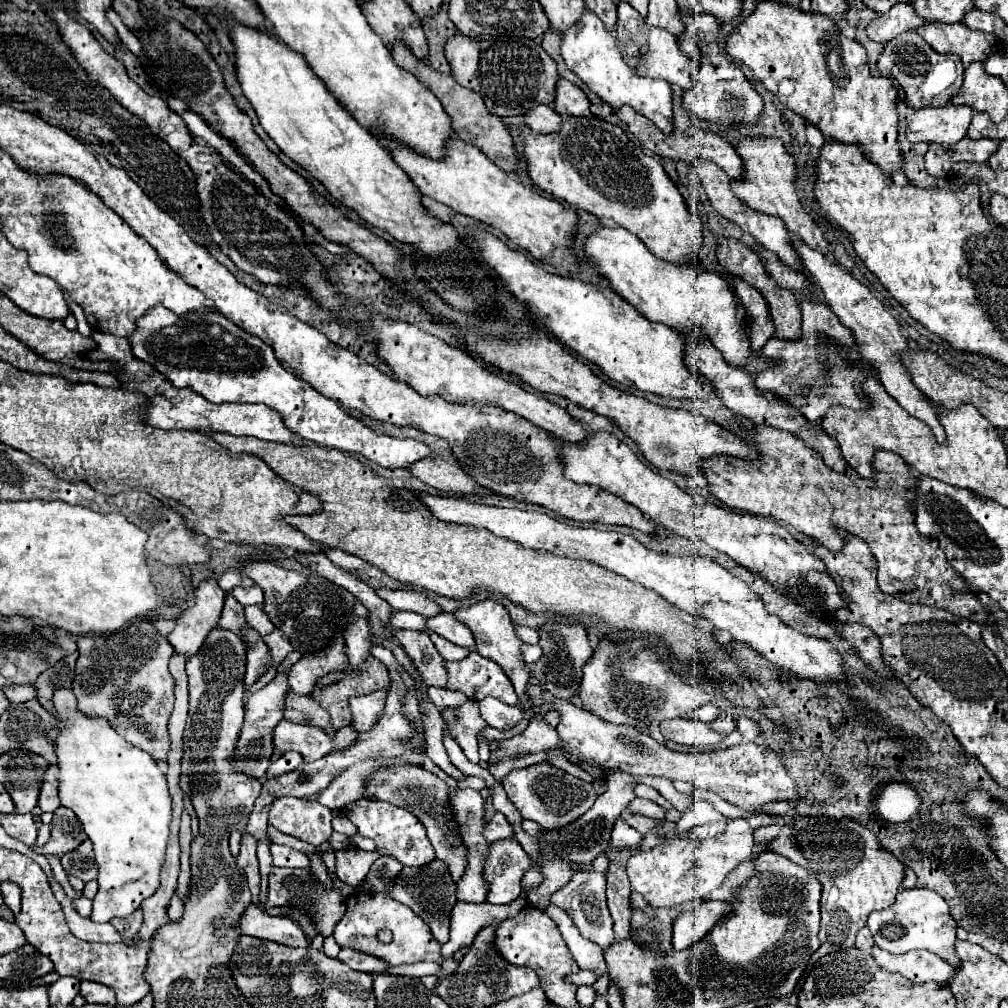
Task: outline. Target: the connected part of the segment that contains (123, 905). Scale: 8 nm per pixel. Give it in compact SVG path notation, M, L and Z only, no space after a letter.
M58 688L54 692L56 718L60 720L60 734L56 740L58 768L60 768L60 802L66 808L72 808L84 830L94 844L96 864L98 864L98 884L100 890L96 894L92 920L94 922L110 922L110 918L128 918L134 910L140 908L142 900L150 898L158 890L160 870L166 862L166 846L170 838L170 822L172 822L172 796L168 792L166 776L158 768L156 760L134 748L120 734L116 734L106 720L88 718L76 708L76 696L72 690Z

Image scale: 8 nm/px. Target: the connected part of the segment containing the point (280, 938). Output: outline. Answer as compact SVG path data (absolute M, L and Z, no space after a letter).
M250 906L240 922L240 930L248 936L272 940L288 946L310 946L302 926L290 916L268 916L258 906Z

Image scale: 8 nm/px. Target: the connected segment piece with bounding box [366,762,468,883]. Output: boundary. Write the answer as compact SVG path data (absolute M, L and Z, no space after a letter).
M380 762L376 774L368 782L366 798L386 800L396 806L404 806L406 810L416 814L416 818L420 818L420 822L426 826L427 836L434 848L436 858L446 863L453 881L457 883L468 866L468 858L466 858L468 848L462 842L460 826L456 824L456 818L452 814L450 792L452 790L446 782L442 782L438 776L430 774L420 766L410 766L410 764L388 766Z

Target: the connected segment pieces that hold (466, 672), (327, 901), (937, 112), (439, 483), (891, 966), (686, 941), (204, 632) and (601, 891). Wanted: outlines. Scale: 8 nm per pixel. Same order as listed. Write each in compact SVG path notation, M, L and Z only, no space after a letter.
M476 650L470 652L460 662L446 662L446 670L448 670L446 688L460 690L470 700L494 696L510 706L518 704L512 682L504 674L504 670L496 662L480 656Z
M272 868L268 884L268 906L304 906L306 914L314 916L318 932L322 936L330 936L334 932L334 926L346 912L344 898L316 886L316 880L312 878L308 868Z
M946 104L942 108L918 108L908 122L906 136L912 142L938 142L950 146L966 136L972 116L974 110L970 106Z
M360 416L362 418L362 422L364 424L368 424L368 426L372 426L374 430L378 430L378 432L384 432L384 434L392 434L392 436L406 436L406 438L416 438L416 440L420 440L420 442L424 442L426 446L430 446L432 450L436 450L436 458L422 458L420 462L416 462L416 466L410 466L410 470L412 470L412 474L418 478L418 480L422 480L422 482L426 482L426 484L430 484L432 488L436 488L436 490L440 490L440 492L452 492L452 494L462 494L462 496L468 496L468 494L476 494L476 492L486 492L486 494L490 494L486 488L478 488L478 484L460 468L460 464L458 464L458 460L454 458L454 454L452 454L452 450L450 450L450 446L448 446L448 442L446 440L442 440L442 438L436 438L436 436L432 436L432 434L424 434L424 432L418 432L418 430L414 430L414 428L398 428L398 426L392 426L392 424L382 424L382 422L374 422L374 420L370 420L370 418L366 418L366 416Z
M878 946L872 948L876 964L888 972L898 972L912 982L940 982L946 984L954 976L954 968L928 950L912 950L894 956Z
M706 900L692 912L684 912L674 920L674 936L672 946L674 950L684 950L696 944L712 926L716 926L724 914L728 914L730 906L720 900Z
M216 578L204 580L194 592L196 604L182 612L176 628L168 634L168 642L182 656L194 656L206 642L206 636L218 626L224 608L224 590L216 586Z
M606 854L598 856L592 862L592 868L598 870L598 872L594 872L594 870L576 872L566 886L562 886L556 894L550 896L550 904L554 904L554 906L562 908L564 912L568 912L568 916L574 920L574 924L578 926L582 936L596 942L602 950L608 950L608 946L614 942L612 918L608 914L608 906L606 906L606 876L600 874L600 872L608 870L608 864L610 864L610 860L606 858Z

